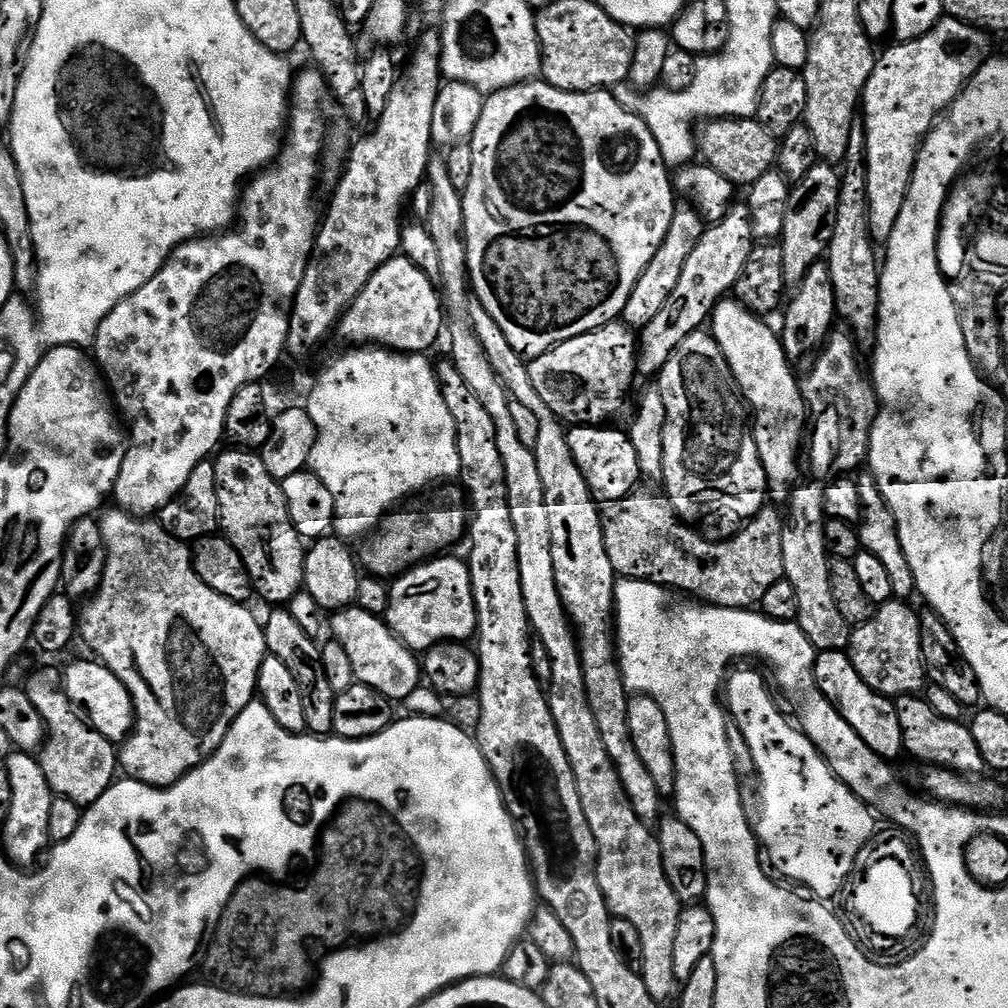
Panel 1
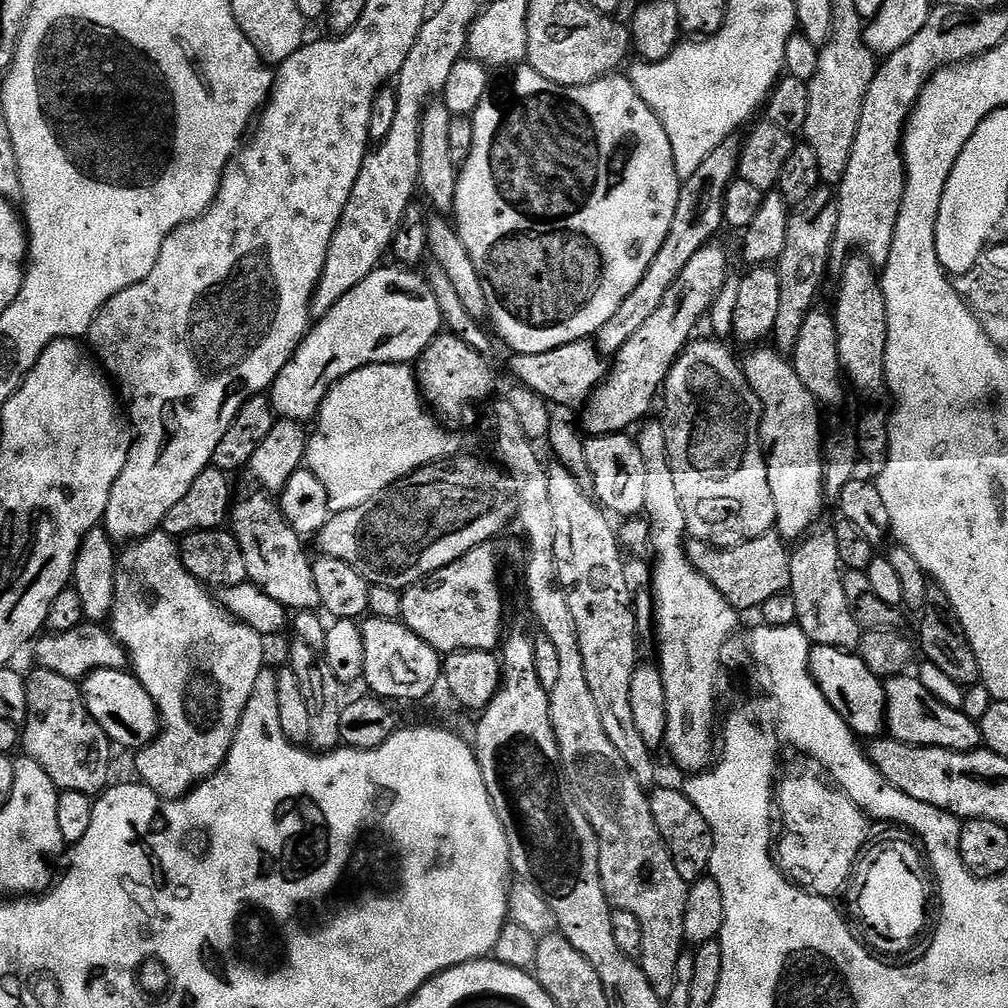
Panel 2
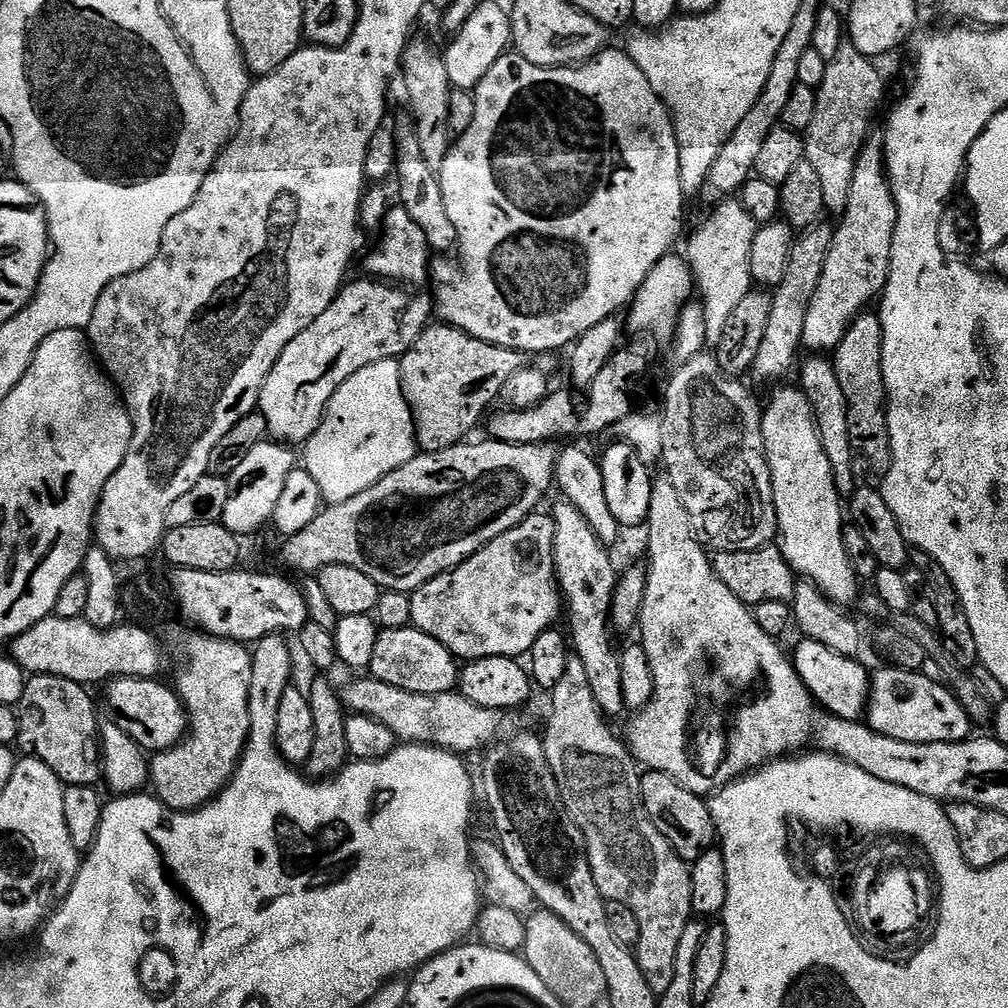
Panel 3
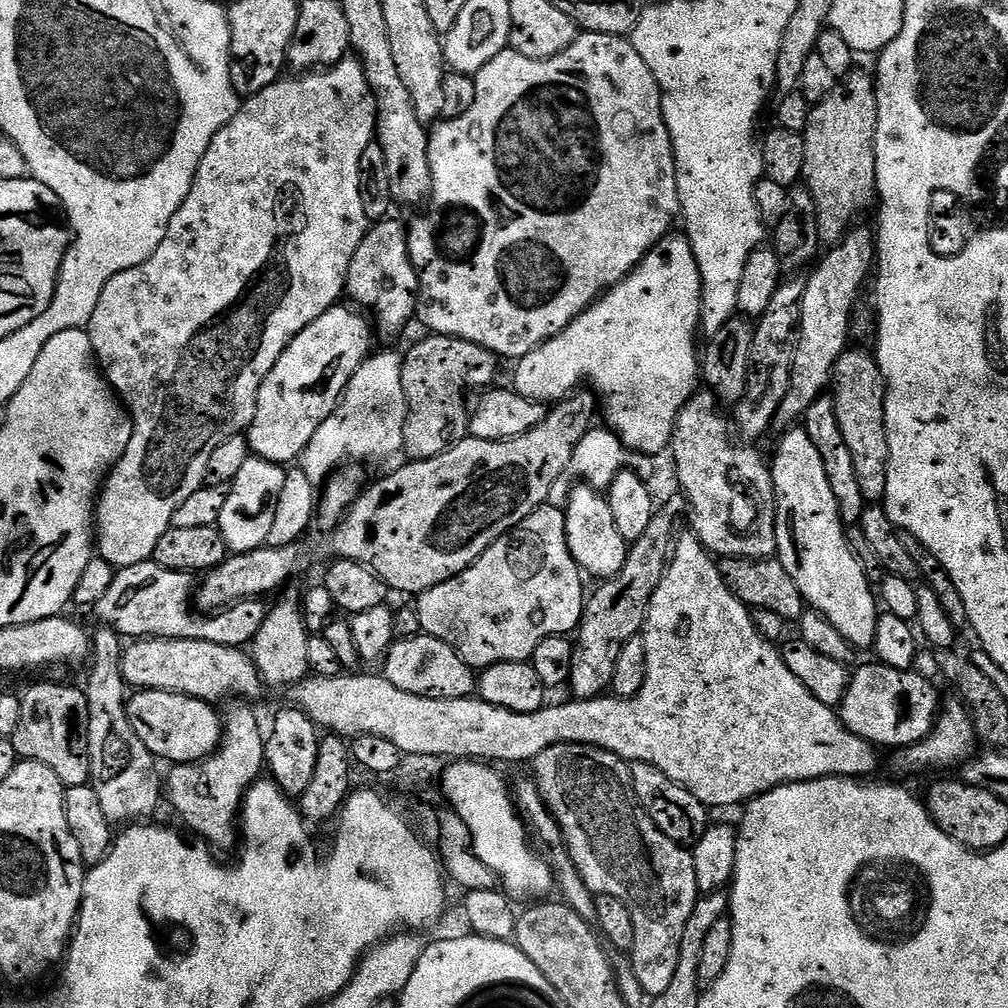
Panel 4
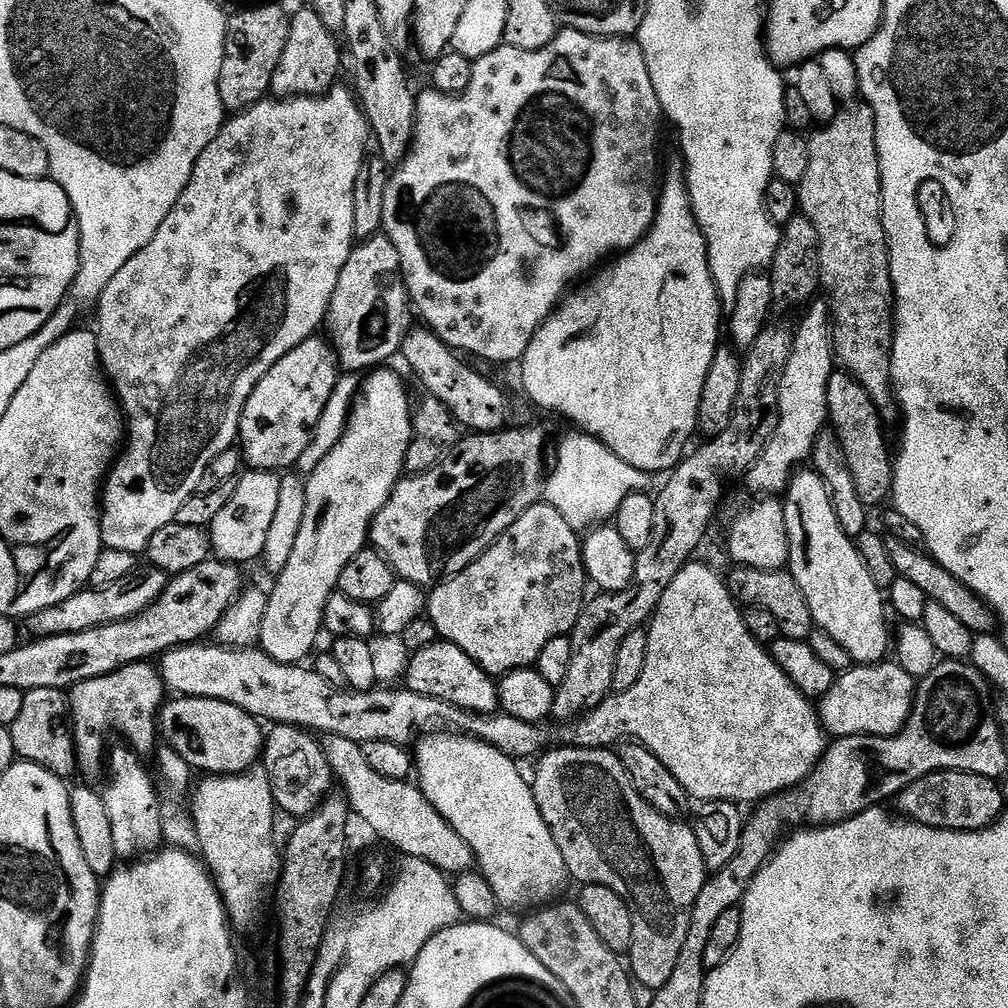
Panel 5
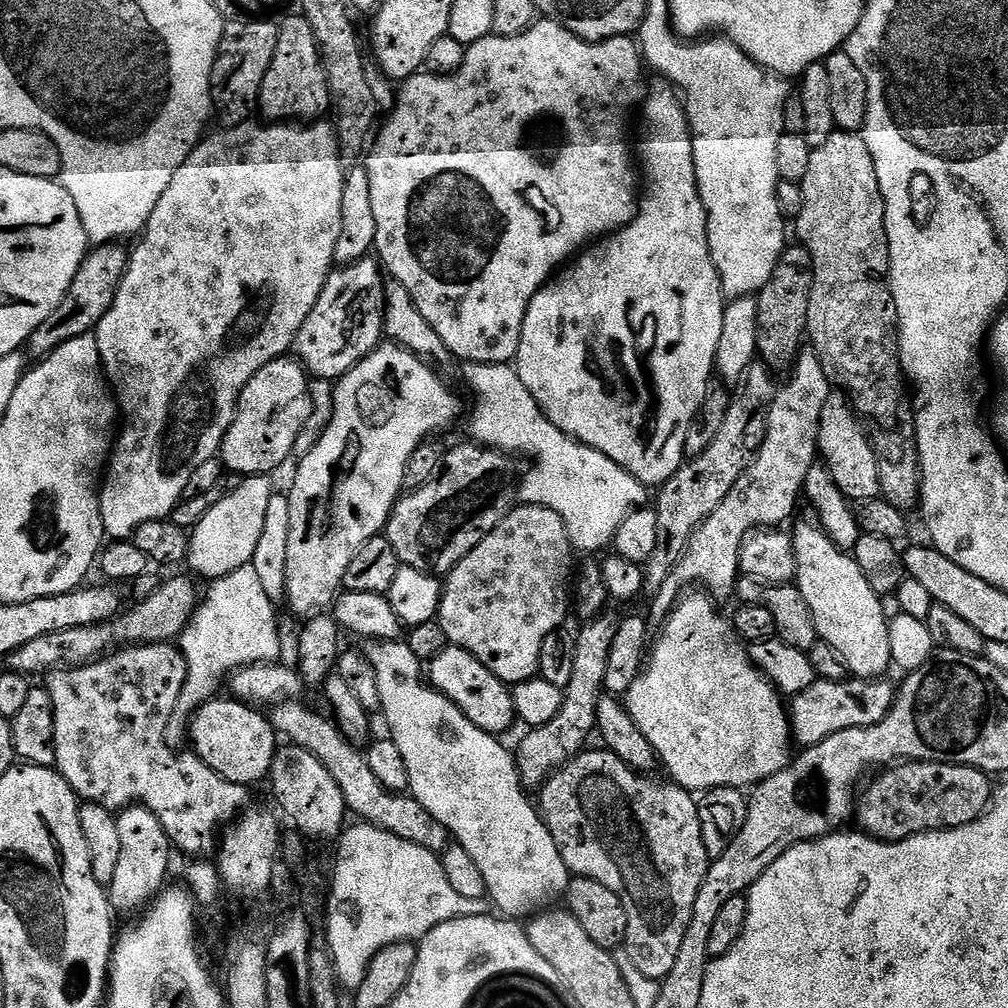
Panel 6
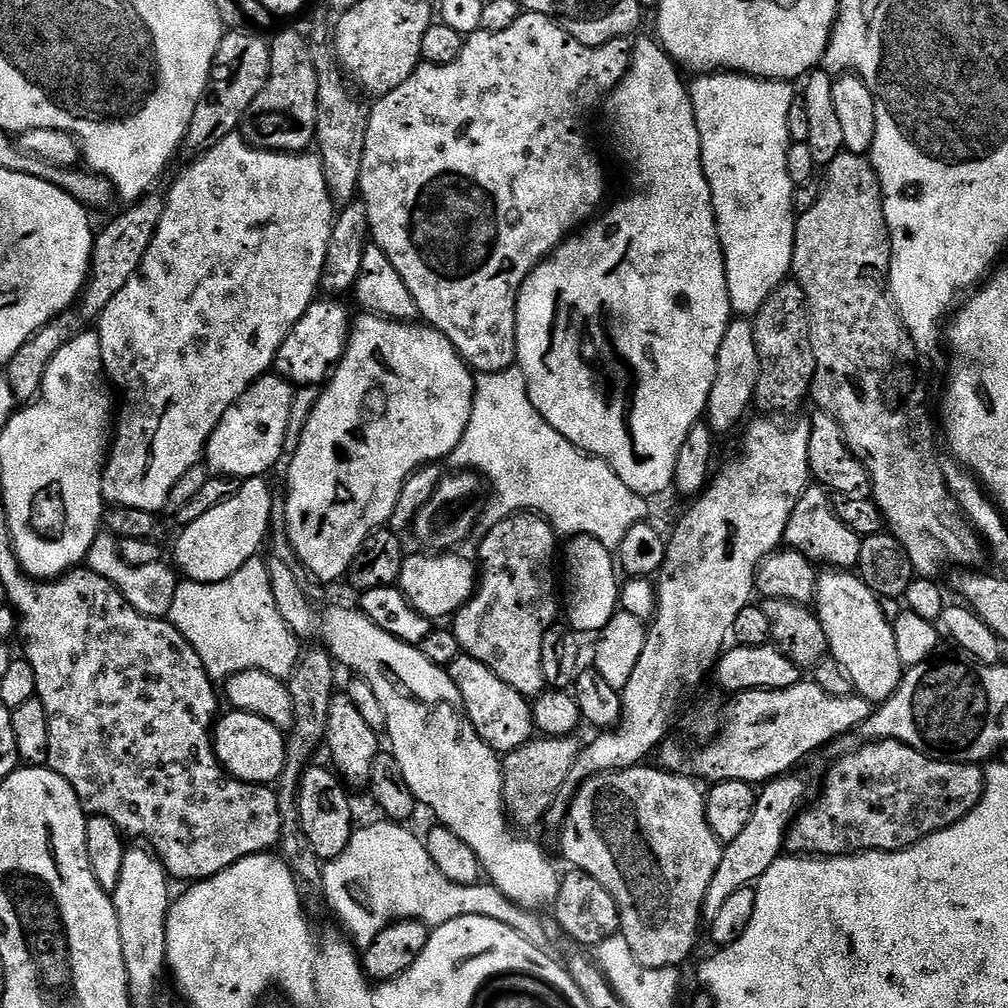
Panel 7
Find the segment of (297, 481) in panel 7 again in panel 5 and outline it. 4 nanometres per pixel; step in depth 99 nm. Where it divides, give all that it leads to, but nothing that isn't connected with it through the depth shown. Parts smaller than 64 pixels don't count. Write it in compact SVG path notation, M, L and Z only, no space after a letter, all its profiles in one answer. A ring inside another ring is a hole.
M376 370L367 377L364 393L348 420L348 429L339 433L336 445L322 458L314 471L307 473L304 492L307 494L307 512L302 516L302 527L294 546L287 549L286 559L275 577L276 585L267 593L268 605L262 618L258 647L279 664L300 664L312 652L324 628L324 610L328 599L340 586L342 570L370 540L372 519L379 514L390 498L392 489L400 483L405 471L406 450L412 441L414 404L408 401L404 384L392 372Z

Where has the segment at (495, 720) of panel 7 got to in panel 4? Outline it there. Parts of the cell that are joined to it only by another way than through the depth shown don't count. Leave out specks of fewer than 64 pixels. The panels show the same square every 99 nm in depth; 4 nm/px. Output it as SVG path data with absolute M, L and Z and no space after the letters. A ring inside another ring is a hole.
M423 634L409 640L396 640L388 649L387 656L382 661L382 675L386 677L398 690L406 690L406 694L418 694L422 698L472 698L478 692L478 676L470 665L457 654L446 642L433 636Z

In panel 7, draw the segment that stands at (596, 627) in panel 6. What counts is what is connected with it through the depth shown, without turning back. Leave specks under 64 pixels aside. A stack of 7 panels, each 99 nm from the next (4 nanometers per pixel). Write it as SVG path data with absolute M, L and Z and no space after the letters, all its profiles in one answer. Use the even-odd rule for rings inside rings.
M575 735L533 738L503 757L504 806L513 825L524 829L547 817L580 753L582 744L576 739Z

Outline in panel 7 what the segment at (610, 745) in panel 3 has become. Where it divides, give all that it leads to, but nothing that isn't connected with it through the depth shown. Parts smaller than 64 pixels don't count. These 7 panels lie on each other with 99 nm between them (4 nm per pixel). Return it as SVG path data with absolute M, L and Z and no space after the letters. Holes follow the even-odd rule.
M637 766L635 768L623 768L621 772L603 772L597 776L591 776L581 784L580 788L572 797L568 805L568 813L564 816L564 825L561 826L558 839L560 839L560 852L569 860L572 868L582 870L590 874L590 878L598 878L606 890L614 898L614 902L620 911L620 932L630 942L630 950L634 950L634 958L642 962L647 968L676 968L696 948L696 931L702 928L702 913L704 911L704 899L706 890L710 890L710 882L714 878L714 870L718 870L718 862L722 862L724 850L722 842L710 830L710 822L706 818L705 793L700 792L701 785L695 779L684 774L669 772L663 767L644 768L648 766Z

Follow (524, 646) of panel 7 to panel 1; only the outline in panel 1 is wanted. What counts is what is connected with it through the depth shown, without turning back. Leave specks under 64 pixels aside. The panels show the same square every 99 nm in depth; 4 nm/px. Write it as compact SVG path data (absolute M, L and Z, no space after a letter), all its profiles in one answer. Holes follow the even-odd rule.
M441 554L411 568L390 584L386 623L398 639L417 654L436 644L468 642L476 635L476 603L467 563L453 554Z

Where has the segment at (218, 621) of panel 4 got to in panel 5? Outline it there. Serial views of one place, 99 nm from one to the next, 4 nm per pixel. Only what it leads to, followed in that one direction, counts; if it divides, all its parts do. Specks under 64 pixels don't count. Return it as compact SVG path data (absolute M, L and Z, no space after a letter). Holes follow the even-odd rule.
M140 566L135 572L126 574L126 578L114 582L114 586L76 592L70 598L66 598L66 602L62 602L58 606L50 606L38 614L27 617L26 624L33 632L31 635L39 638L42 636L61 636L62 634L81 632L98 626L122 622L145 612L152 603L160 598L169 581L169 576L162 570L151 566Z

